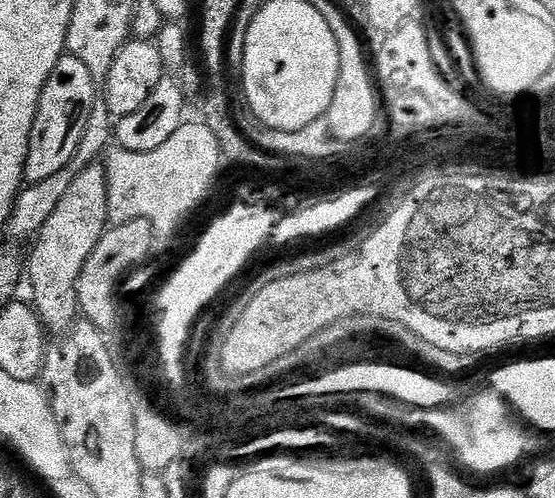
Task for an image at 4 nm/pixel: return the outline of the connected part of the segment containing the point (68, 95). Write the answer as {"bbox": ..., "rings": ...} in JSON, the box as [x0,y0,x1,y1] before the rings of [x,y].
{"bbox":[26,53,99,185],"rings":[[[63,53],[60,61],[56,61],[56,69],[52,69],[52,77],[44,85],[40,93],[40,105],[36,109],[36,117],[32,121],[32,137],[28,145],[26,158],[27,184],[33,185],[48,177],[60,173],[68,161],[80,149],[80,137],[84,137],[84,125],[88,125],[88,117],[94,108],[94,100],[99,98],[99,84],[88,73],[81,61],[69,53]]]}

